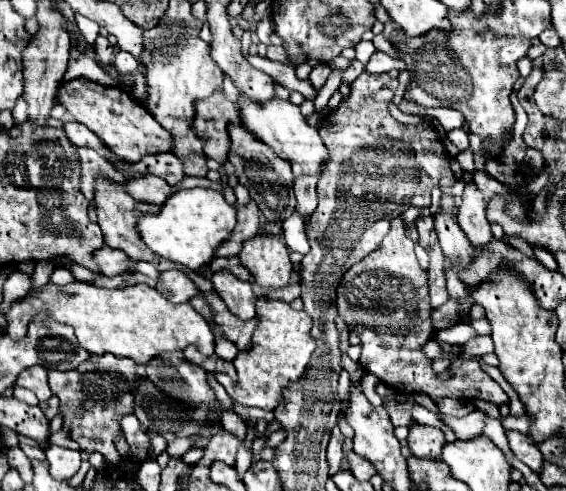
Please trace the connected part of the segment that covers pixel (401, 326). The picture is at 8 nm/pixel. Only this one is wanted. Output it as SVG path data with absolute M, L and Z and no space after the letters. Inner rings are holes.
M401 218L391 222L391 232L383 238L381 246L351 266L339 288L337 288L337 310L339 316L361 334L361 358L359 364L365 372L375 374L395 394L425 392L432 400L437 398L483 398L497 406L509 402L503 388L491 380L479 366L477 360L455 360L447 368L449 378L441 378L431 368L431 360L421 348L431 340L435 328L431 328L431 302L427 272L419 266L413 252L413 242L405 236L405 224ZM395 222L395 224L393 224ZM395 226L395 228L393 228ZM383 270L383 272L381 272Z

